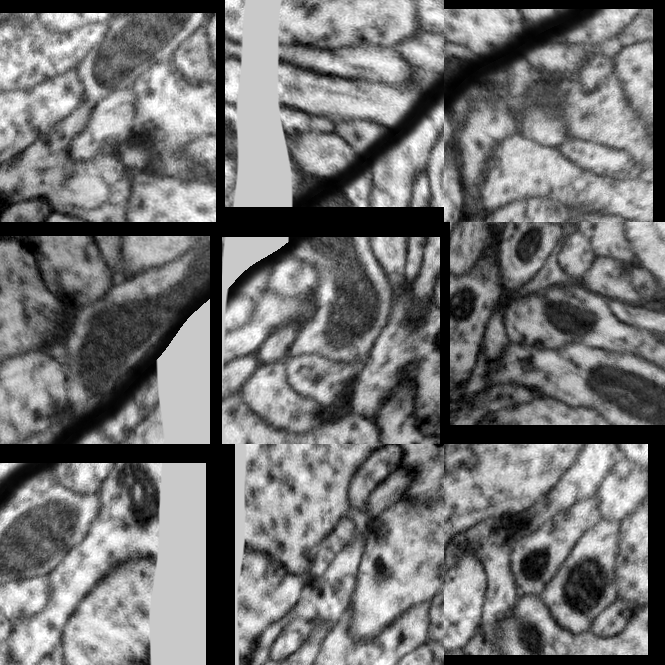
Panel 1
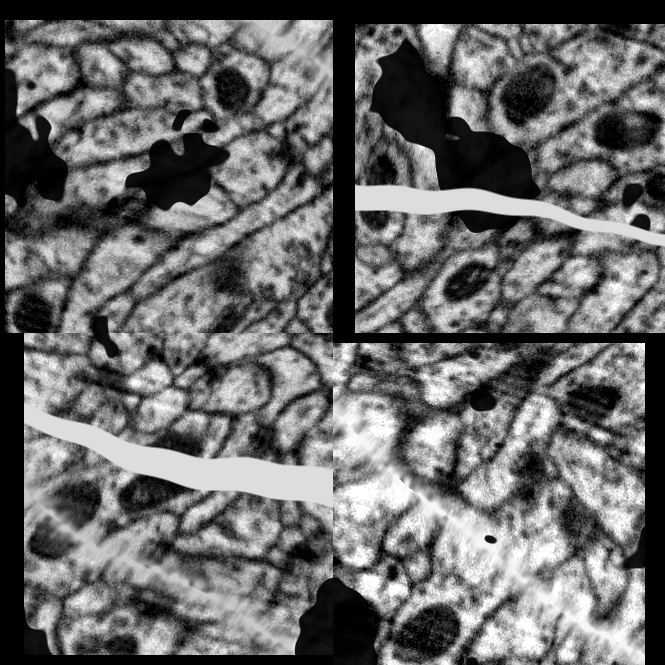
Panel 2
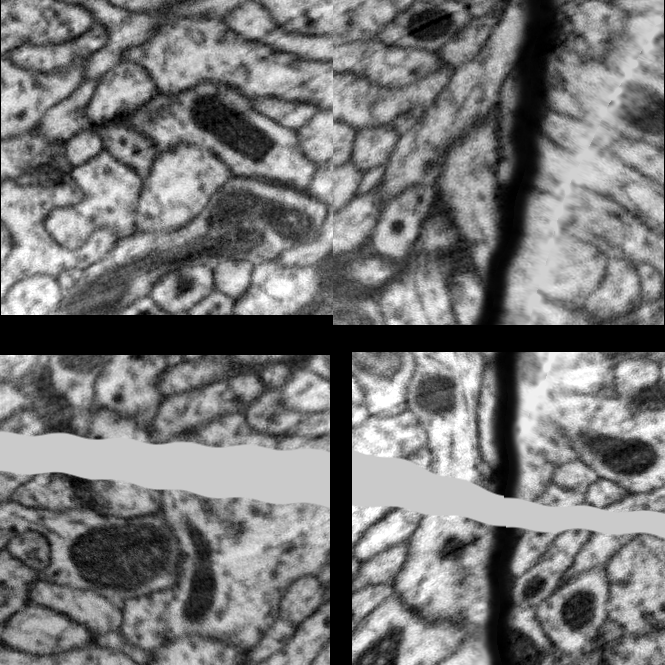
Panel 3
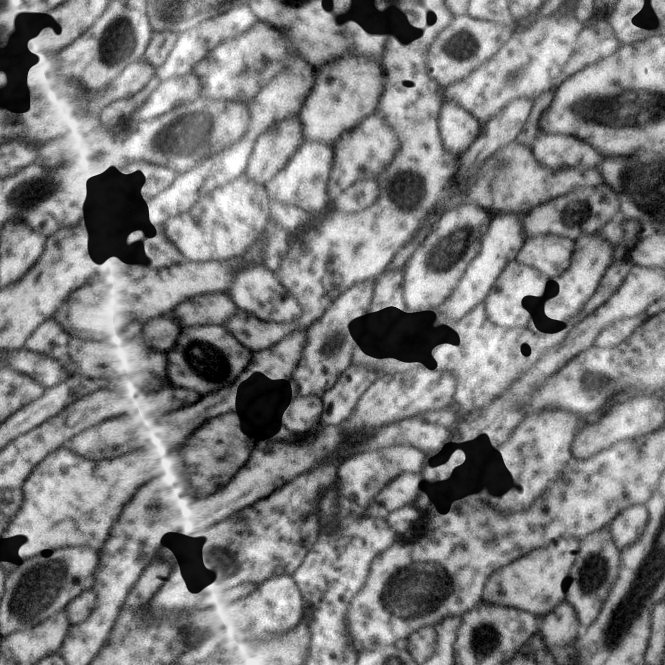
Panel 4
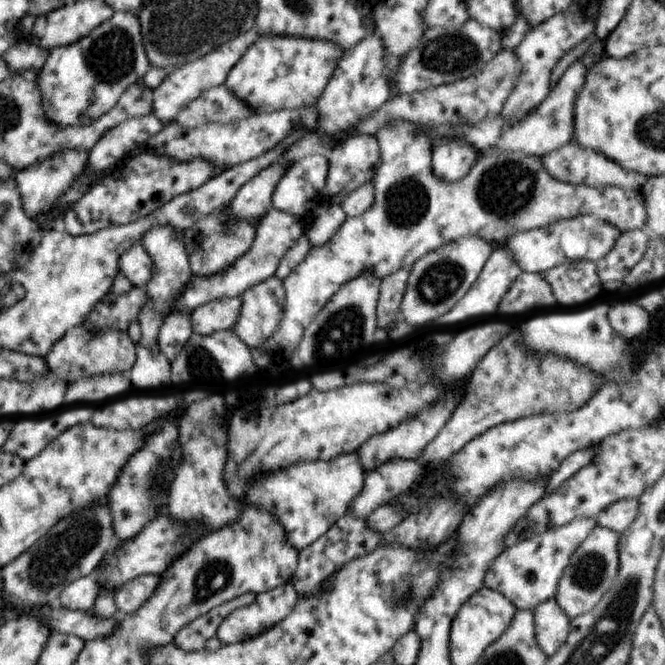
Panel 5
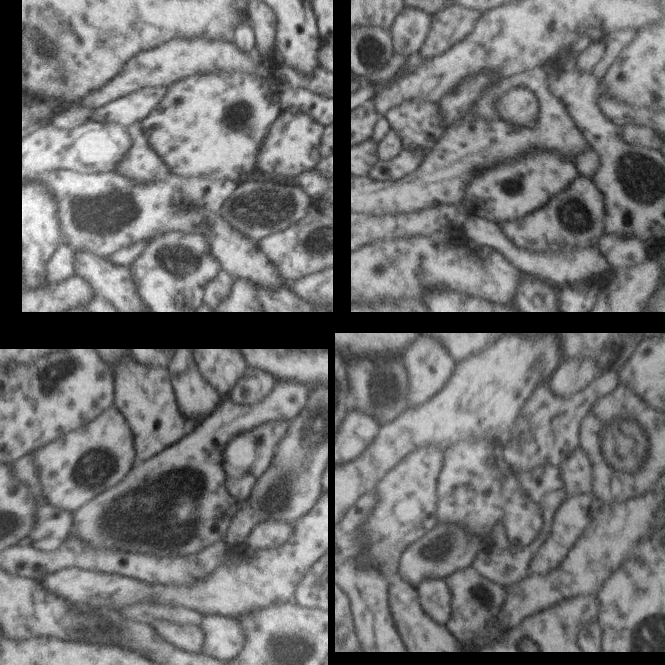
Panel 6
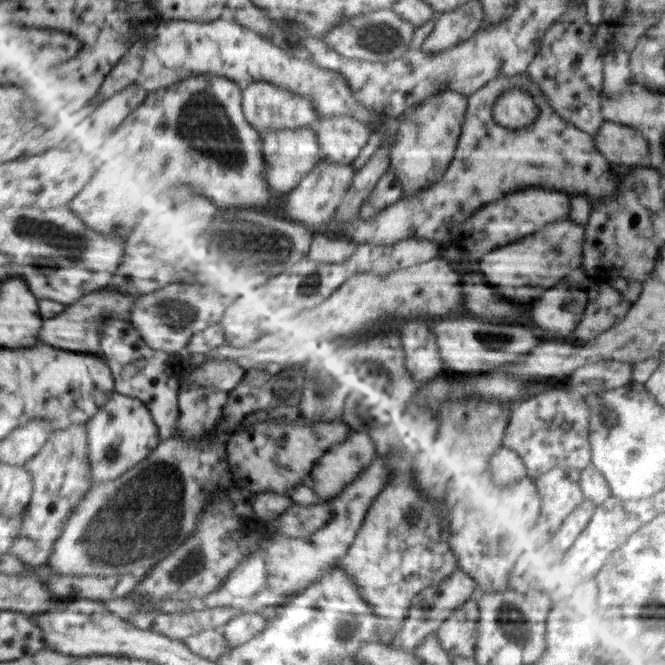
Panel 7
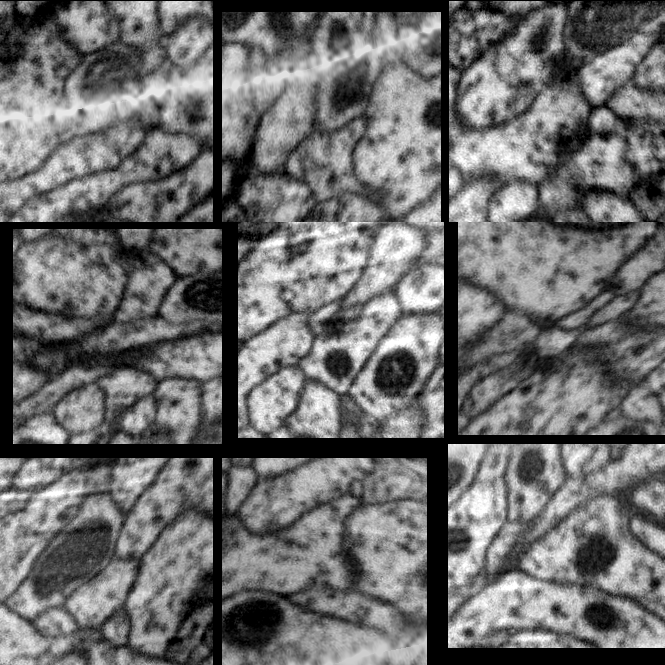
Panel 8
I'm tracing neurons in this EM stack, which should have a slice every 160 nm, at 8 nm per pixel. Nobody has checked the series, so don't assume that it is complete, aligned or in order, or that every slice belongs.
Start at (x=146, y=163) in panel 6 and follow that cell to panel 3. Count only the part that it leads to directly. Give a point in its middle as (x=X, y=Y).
(x=110, y=188)

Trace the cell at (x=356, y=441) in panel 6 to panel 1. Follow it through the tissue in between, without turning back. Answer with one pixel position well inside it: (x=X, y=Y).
(x=384, y=461)

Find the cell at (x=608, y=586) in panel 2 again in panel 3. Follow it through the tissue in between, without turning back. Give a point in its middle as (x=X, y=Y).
(x=605, y=492)

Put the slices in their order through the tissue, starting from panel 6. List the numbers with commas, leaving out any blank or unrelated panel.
6, 7, 3, 1, 8, 5, 4, 2

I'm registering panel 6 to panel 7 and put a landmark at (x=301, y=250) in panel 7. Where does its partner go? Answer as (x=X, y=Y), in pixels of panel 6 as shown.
(x=312, y=213)

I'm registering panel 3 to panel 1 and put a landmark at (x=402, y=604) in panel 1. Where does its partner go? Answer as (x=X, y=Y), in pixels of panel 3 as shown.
(x=417, y=662)

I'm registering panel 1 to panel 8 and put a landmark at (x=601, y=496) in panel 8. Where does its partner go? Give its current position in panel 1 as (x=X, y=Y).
(x=583, y=279)

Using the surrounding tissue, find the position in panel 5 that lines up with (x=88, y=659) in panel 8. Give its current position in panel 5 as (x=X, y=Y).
(x=97, y=632)

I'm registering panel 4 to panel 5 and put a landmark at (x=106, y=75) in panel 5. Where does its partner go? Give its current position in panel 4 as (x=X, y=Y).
(x=106, y=64)

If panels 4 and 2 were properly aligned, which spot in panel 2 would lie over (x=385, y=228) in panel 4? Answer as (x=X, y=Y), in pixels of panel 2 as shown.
(x=380, y=277)

